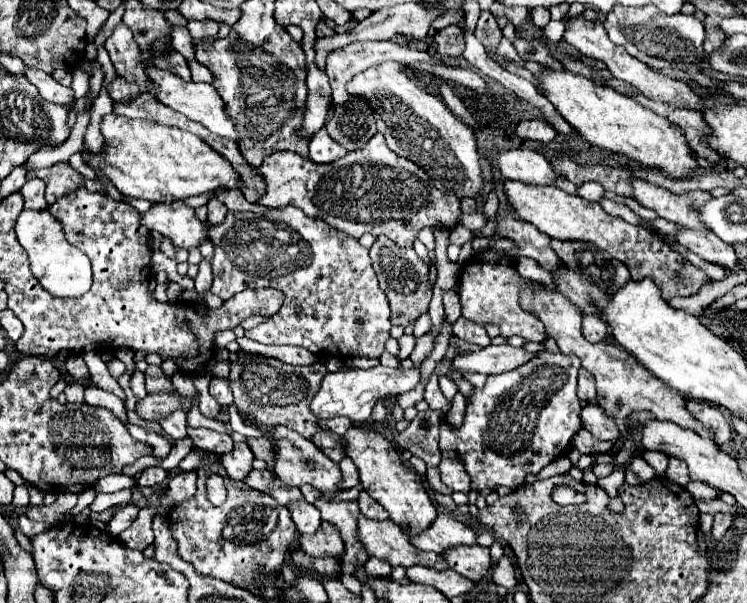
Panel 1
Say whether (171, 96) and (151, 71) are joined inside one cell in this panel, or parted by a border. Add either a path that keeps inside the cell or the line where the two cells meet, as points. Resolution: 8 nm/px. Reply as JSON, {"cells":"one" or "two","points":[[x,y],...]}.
{"cells":"one","points":[[174,95],[167,76]]}

